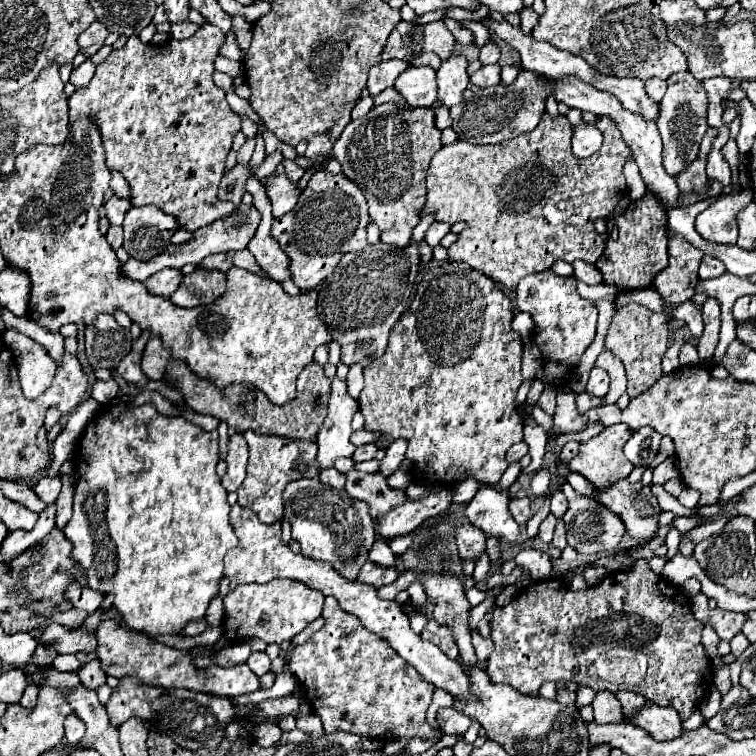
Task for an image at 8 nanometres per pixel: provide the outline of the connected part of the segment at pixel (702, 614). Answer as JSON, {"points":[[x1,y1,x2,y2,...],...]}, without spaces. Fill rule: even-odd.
{"points":[[698,593,692,597,692,609,694,609,694,615,702,623,712,625,712,629,718,633,718,637,722,641,730,641,736,633,740,633,742,625,746,621,746,615,742,615,742,613,730,613,724,609,710,609,708,597,704,593]]}

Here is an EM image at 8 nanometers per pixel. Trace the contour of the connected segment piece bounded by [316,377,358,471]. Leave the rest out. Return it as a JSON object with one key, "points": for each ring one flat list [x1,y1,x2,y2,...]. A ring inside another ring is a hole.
{"points":[[336,377,332,381,328,417,324,419,316,439,318,443,316,465,320,471,334,467,334,461,338,457,352,457,356,447,350,443,350,433,352,433,350,423,356,411,358,411,358,401,348,395,346,381]]}

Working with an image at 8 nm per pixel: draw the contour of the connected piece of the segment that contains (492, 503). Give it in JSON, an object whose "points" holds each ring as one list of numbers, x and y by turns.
{"points":[[478,489,466,507,466,517,472,525,480,527,486,537,498,537,500,541,516,543,520,537,520,525,510,517,508,501,508,491]]}

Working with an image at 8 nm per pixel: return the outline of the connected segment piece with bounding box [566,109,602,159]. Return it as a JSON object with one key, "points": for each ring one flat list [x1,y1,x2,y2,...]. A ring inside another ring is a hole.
{"points":[[568,109,568,121,572,125,572,153,576,157,590,157,602,145,602,133,594,127,584,123,580,109]]}

